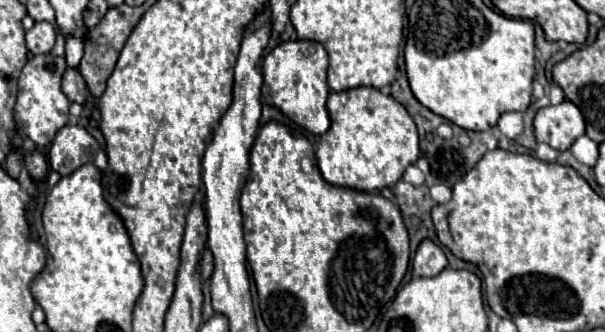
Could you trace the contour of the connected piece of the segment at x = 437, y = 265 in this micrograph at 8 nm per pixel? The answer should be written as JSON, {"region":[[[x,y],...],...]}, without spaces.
{"region":[[[425,239],[413,259],[413,273],[419,277],[435,277],[447,267],[447,257],[445,253],[429,239]]]}

